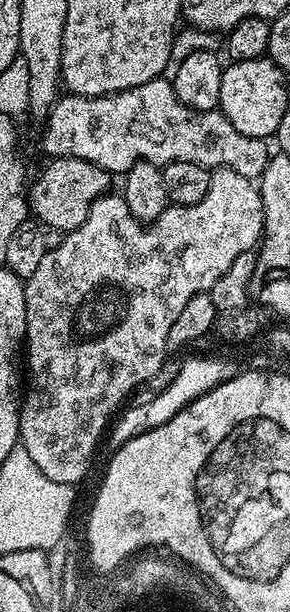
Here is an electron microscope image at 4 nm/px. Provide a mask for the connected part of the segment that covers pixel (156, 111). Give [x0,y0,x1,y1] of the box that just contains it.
[42,79,272,181]

